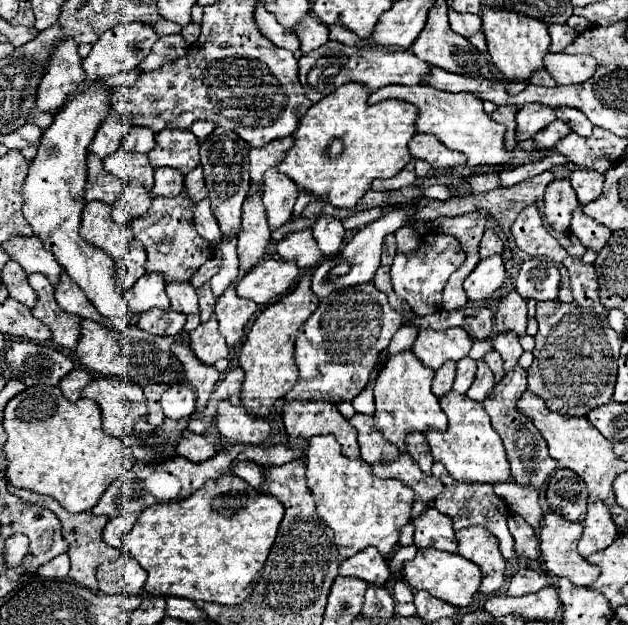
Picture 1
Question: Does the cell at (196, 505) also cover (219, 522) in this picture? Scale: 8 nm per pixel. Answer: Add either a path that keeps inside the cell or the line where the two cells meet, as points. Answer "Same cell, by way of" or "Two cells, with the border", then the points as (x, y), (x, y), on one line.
Same cell, by way of (206, 517)

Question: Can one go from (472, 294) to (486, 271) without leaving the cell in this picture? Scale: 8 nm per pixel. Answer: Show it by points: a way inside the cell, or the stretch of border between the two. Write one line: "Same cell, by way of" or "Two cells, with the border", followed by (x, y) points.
Same cell, by way of (479, 282)

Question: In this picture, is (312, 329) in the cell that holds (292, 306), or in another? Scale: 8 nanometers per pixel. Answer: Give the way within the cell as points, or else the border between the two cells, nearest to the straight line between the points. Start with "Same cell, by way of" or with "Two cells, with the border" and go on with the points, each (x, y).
Two cells, with the border (284, 399), (285, 394), (291, 391), (299, 377), (299, 369), (295, 360), (295, 344), (299, 328), (315, 313), (320, 304), (320, 299)

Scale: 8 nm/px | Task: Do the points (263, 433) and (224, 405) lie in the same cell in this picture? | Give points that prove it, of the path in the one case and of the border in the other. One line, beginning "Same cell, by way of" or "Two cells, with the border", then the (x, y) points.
Same cell, by way of (262, 428), (233, 427)

